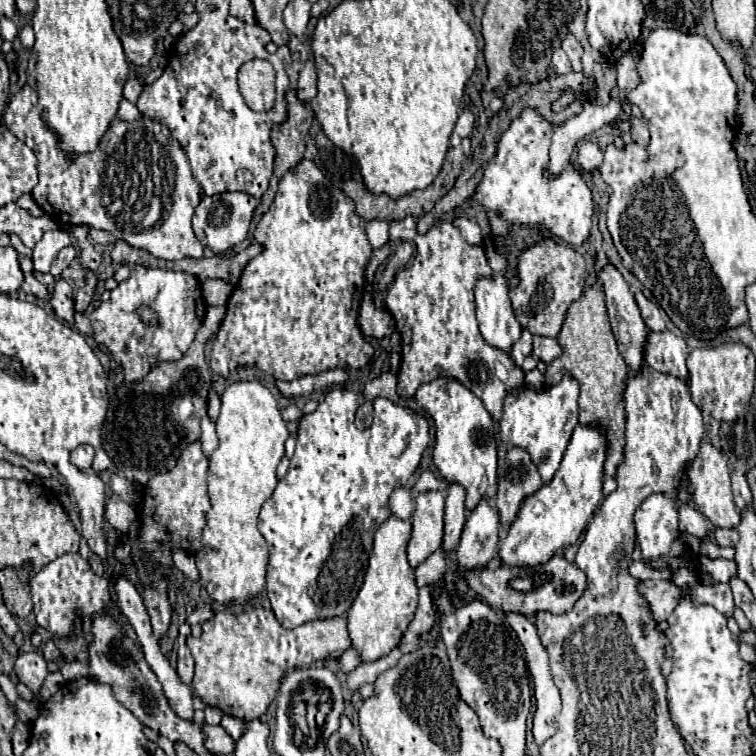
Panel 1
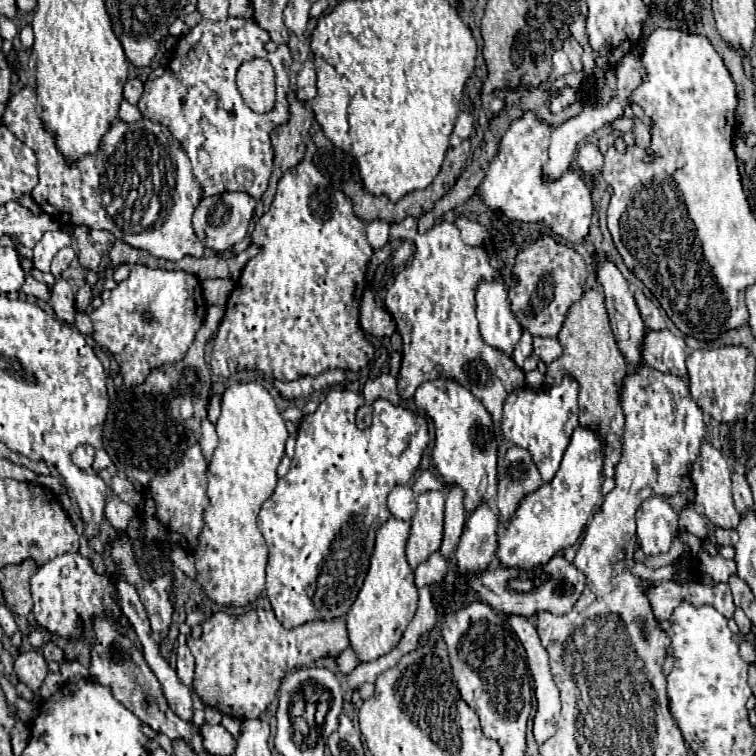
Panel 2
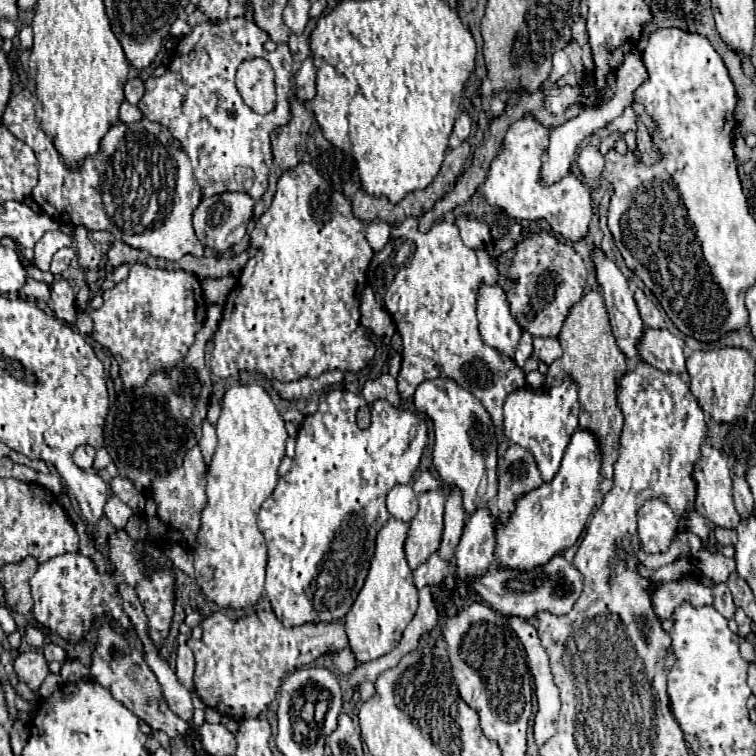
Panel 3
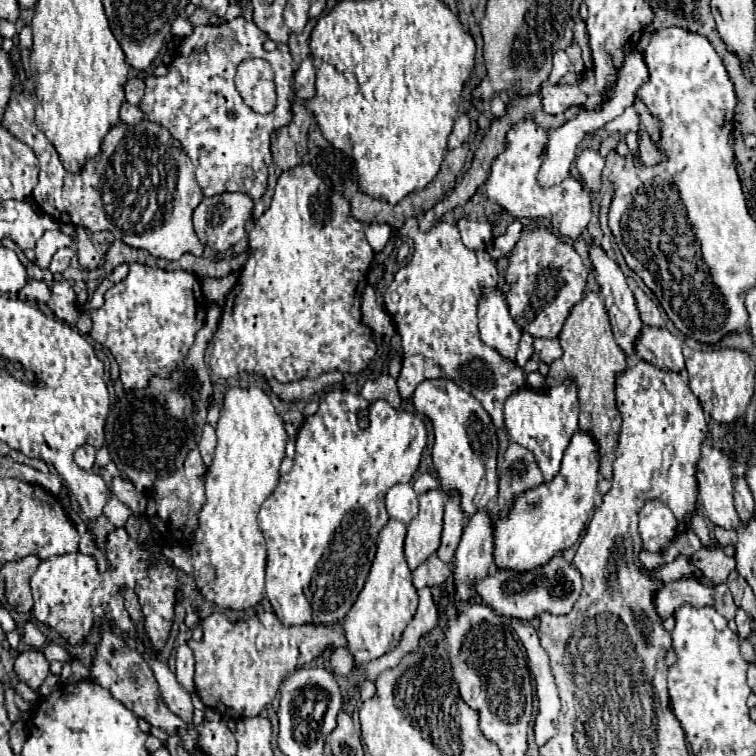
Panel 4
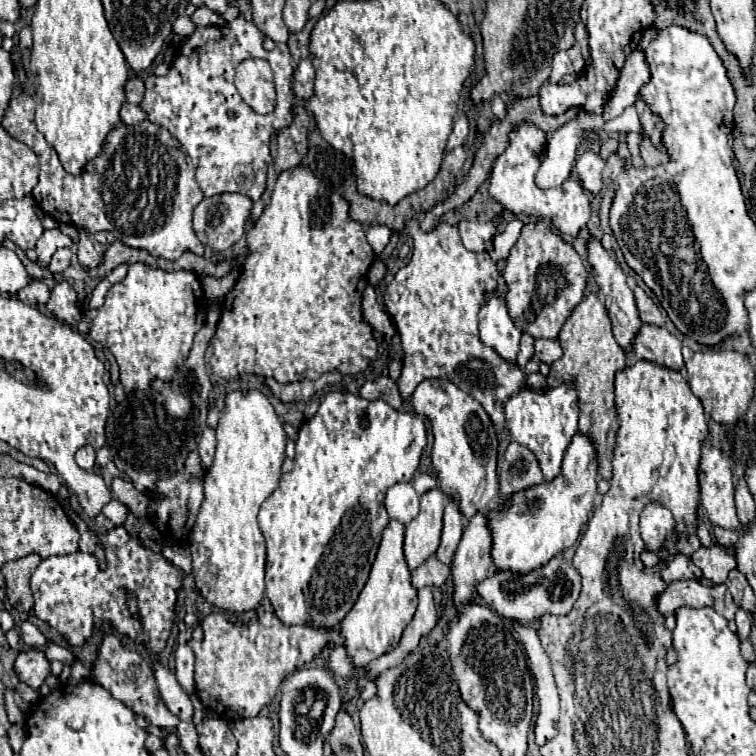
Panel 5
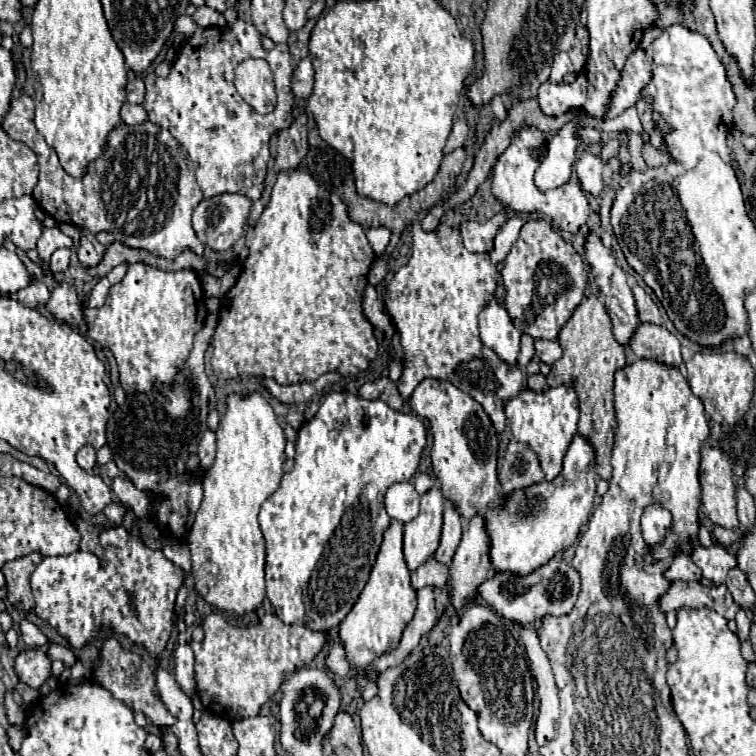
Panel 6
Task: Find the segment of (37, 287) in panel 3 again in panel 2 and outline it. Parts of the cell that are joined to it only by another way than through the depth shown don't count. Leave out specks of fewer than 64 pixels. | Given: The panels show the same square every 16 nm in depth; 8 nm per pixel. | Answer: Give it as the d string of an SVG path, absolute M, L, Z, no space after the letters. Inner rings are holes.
M26 274L26 282L24 282L24 286L22 286L22 292L24 292L26 296L34 296L34 298L44 300L44 302L50 300L50 290L48 290L48 286L46 286L44 282L34 280L30 274Z

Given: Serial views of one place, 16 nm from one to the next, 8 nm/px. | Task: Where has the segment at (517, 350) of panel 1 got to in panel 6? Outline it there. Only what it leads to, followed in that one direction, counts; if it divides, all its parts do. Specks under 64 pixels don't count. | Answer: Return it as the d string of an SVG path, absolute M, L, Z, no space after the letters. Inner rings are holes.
M524 334L522 342L520 342L520 354L518 354L518 368L524 370L526 364L534 358L534 338Z

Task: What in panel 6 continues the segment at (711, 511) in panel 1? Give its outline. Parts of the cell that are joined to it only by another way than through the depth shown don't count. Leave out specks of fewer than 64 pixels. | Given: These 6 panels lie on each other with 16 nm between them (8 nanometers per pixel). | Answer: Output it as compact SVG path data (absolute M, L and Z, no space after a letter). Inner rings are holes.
M702 446L700 462L702 508L706 516L722 528L738 528L736 486L726 456L712 446Z

